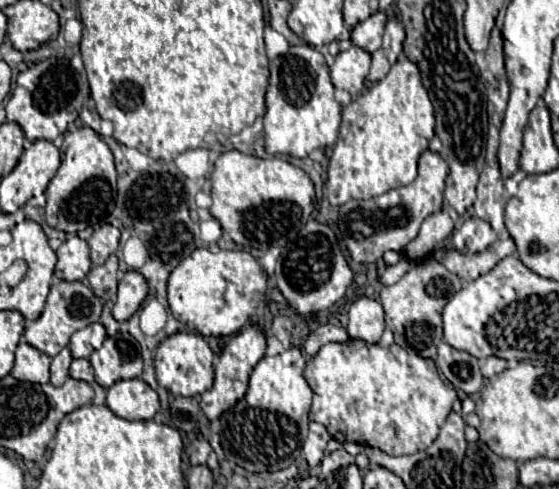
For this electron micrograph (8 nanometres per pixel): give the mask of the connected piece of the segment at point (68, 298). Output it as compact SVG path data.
M58 281L50 287L44 313L36 321L30 321L26 325L24 337L28 343L32 343L32 347L54 357L68 345L74 331L97 323L96 321L100 319L100 313L102 313L102 307L104 307L104 303L92 293L92 289L86 281L72 281L72 283Z

